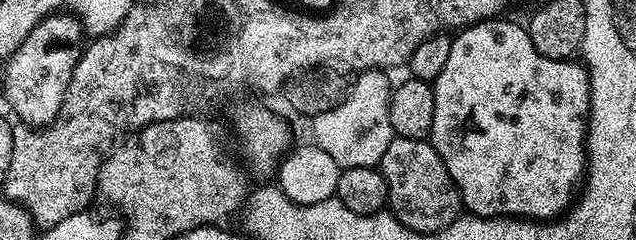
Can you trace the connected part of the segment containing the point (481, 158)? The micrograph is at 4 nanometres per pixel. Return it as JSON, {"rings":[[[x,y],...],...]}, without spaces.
{"rings":[[[496,18],[482,20],[480,24],[468,24],[452,39],[449,58],[445,61],[445,70],[441,70],[441,74],[433,81],[435,113],[429,139],[435,145],[437,154],[441,154],[441,162],[445,162],[445,170],[449,170],[459,191],[462,207],[470,215],[510,216],[546,222],[564,215],[572,207],[571,187],[578,180],[580,183],[584,179],[587,167],[587,113],[591,110],[591,87],[587,69],[582,63],[576,62],[574,59],[554,60],[537,54],[537,46],[533,46],[526,27],[522,23],[514,24],[511,20],[503,19]]]}

